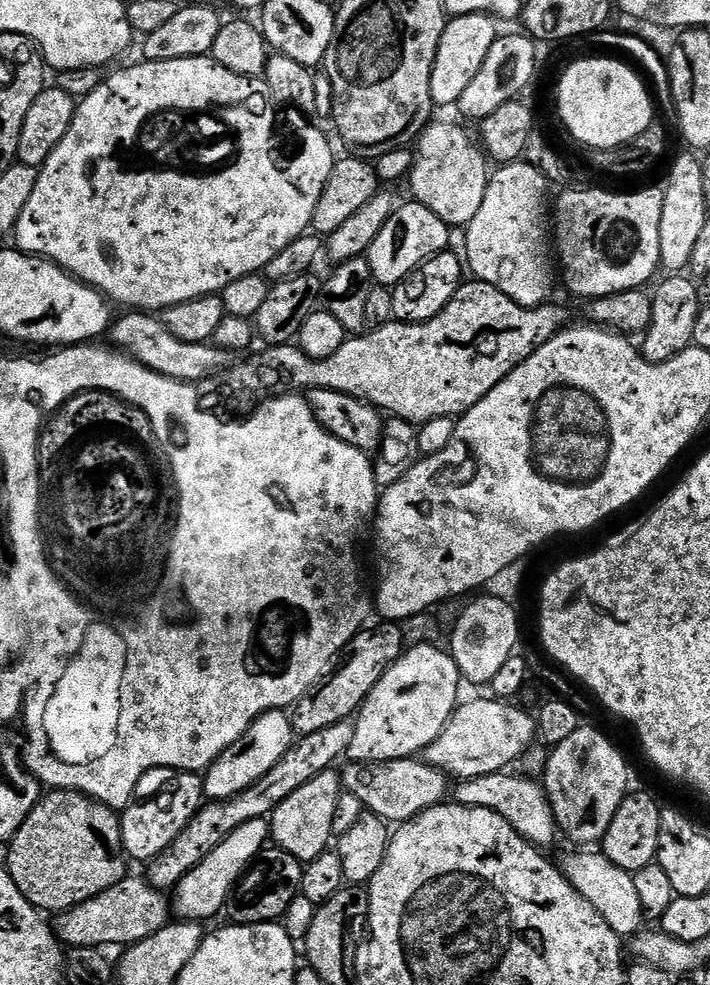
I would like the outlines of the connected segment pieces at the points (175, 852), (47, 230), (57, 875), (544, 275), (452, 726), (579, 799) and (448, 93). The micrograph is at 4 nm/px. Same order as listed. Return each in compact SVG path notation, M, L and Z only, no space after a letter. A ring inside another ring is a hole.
M352 720L334 722L334 726L326 726L326 730L317 730L314 734L299 737L292 748L282 754L282 759L268 773L262 774L258 782L254 782L254 786L246 786L246 790L234 794L228 800L205 803L200 813L186 826L186 830L182 830L182 834L178 834L178 838L174 838L174 842L170 842L170 846L166 846L166 850L162 850L162 854L158 854L147 865L148 883L153 888L171 889L187 872L194 870L194 866L198 866L202 858L206 858L206 854L213 852L227 836L234 834L238 826L246 826L246 822L251 820L271 817L274 809L286 802L286 798L290 798L294 790L306 786L310 778L318 778L318 774L335 769L347 757L350 742L354 742Z
M211 55L177 60L144 60L139 63L113 76L105 75L98 87L77 103L74 122L70 122L66 138L58 142L54 154L50 154L50 158L46 158L46 162L39 167L38 186L34 186L34 194L30 194L30 202L26 202L22 218L18 218L14 241L19 251L51 260L83 284L89 284L104 293L113 305L125 304L123 307L128 310L156 314L194 298L223 293L230 282L263 273L270 258L277 256L278 250L286 250L294 238L305 235L311 229L314 206L318 206L318 198L322 198L322 190L330 178L330 170L336 165L337 157L332 156L332 144L320 128L304 128L300 136L292 136L288 141L276 137L277 105L268 83L262 78L233 74L231 70L226 70L226 66L218 66ZM139 140L148 145L139 148L136 145Z
M49 791L37 802L34 810L30 810L18 834L14 834L14 838L7 845L6 851L6 867L10 878L14 878L14 886L18 886L24 897L45 914L69 912L70 909L85 904L90 898L102 894L102 890L110 890L110 886L114 886L126 876L126 857L122 846L119 815L82 792Z
M525 162L501 164L491 173L482 207L474 222L470 222L466 229L466 252L469 254L467 267L471 275L502 290L506 298L518 302L523 308L538 308L541 304L549 303L551 297L548 295L552 292L554 256L550 251L549 229L548 232L544 229L544 199L548 196L548 188L550 181L534 166Z
M503 699L468 700L457 707L446 722L442 734L425 748L422 759L449 778L463 782L504 772L537 739L536 717L530 711L515 708L512 702Z
M582 726L566 738L557 748L547 753L548 765L544 768L544 780L542 787L548 804L552 807L552 817L556 819L557 829L564 832L576 844L580 846L596 846L603 841L606 830L610 830L610 822L614 822L614 814L618 814L618 806L622 806L624 797L629 795L628 788L628 764L624 756L612 745L608 736L603 736L596 728Z
M466 14L449 19L438 42L438 54L434 58L434 70L430 74L430 94L433 105L459 105L466 86L470 86L474 74L482 70L482 62L486 62L486 54L490 54L490 46L494 46L498 35L496 28L498 28L497 21L482 14Z

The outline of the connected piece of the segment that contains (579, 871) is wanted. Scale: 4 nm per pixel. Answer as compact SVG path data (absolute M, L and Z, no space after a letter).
M599 851L581 852L584 852L581 856L564 856L558 860L560 871L570 882L570 886L574 886L574 890L578 890L578 894L582 894L582 898L586 898L586 902L590 902L590 906L594 906L594 910L598 910L598 914L602 914L606 922L610 922L614 934L621 938L635 937L645 927L646 917L638 899L632 873L614 866L614 862L607 860Z

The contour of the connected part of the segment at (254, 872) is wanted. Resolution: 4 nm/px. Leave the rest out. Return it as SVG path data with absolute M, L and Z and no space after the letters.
M275 846L265 847L264 851L252 861L247 872L232 887L226 898L223 915L228 924L271 924L286 914L290 902L300 895L300 883L304 865L294 854Z

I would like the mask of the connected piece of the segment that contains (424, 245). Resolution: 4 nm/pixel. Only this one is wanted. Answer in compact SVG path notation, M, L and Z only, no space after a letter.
M415 202L401 203L395 214L378 230L378 238L366 253L373 281L380 286L394 286L402 282L418 265L425 264L431 256L438 255L449 247L449 227L434 210Z

